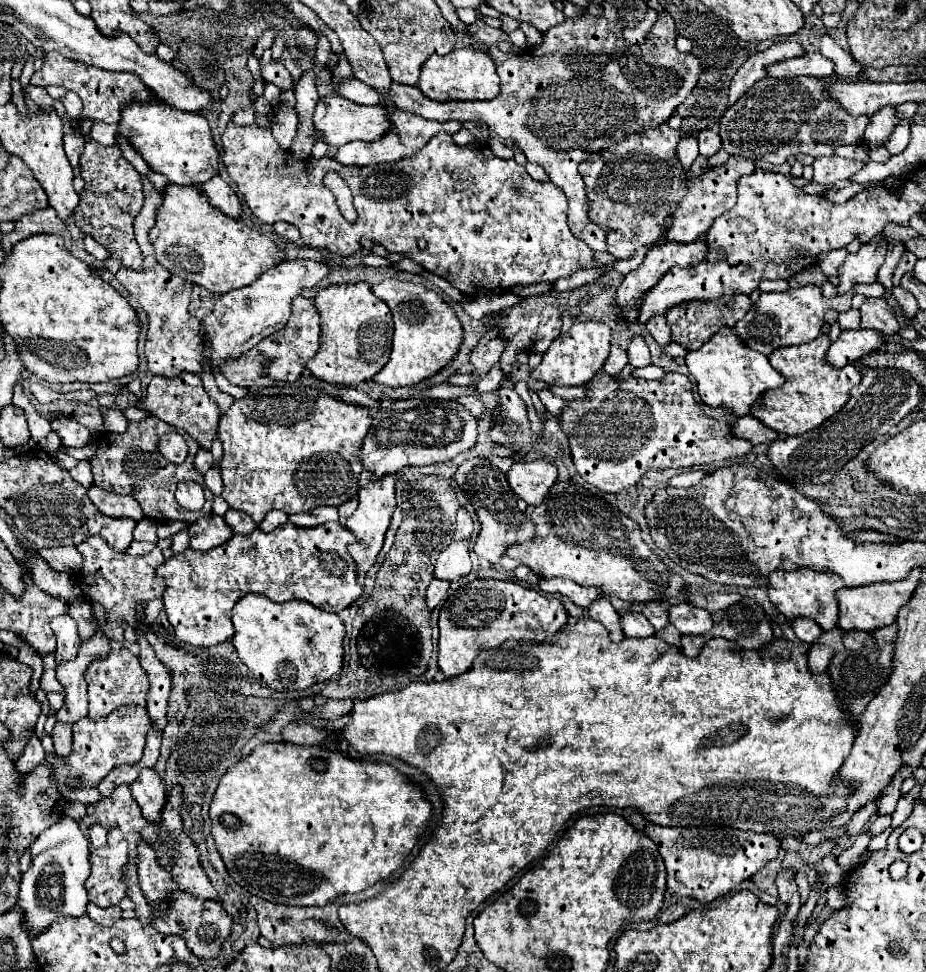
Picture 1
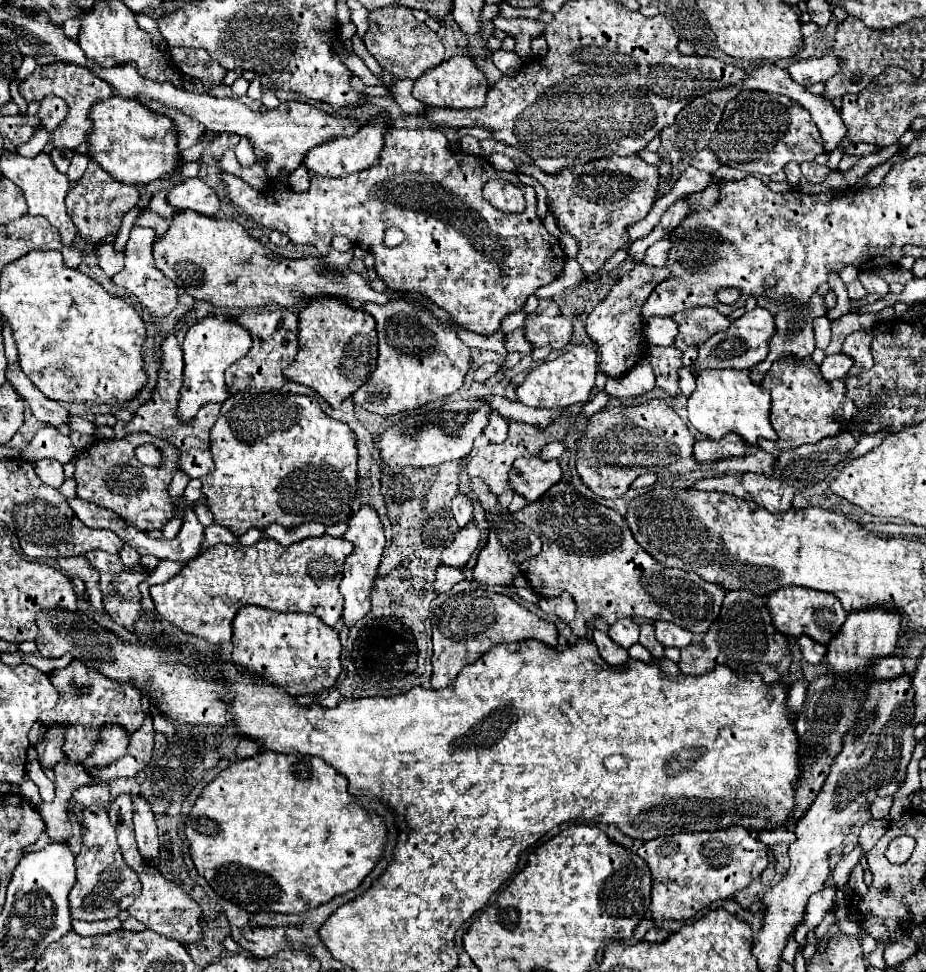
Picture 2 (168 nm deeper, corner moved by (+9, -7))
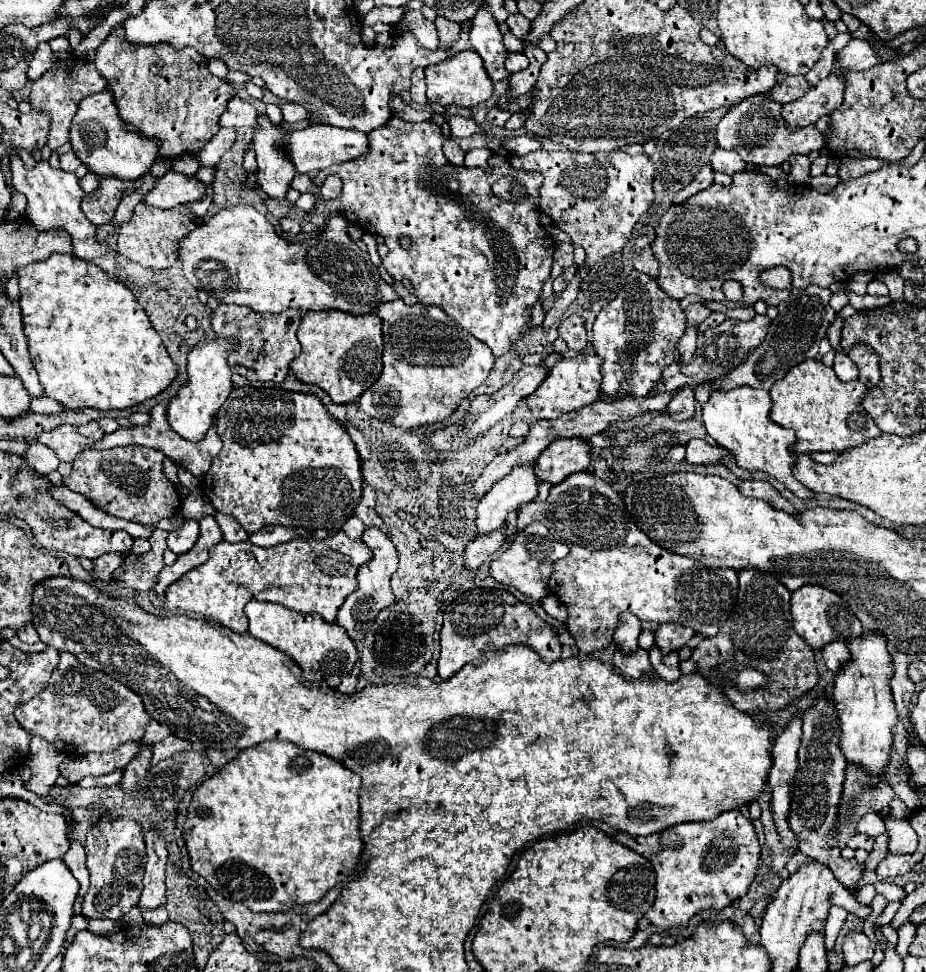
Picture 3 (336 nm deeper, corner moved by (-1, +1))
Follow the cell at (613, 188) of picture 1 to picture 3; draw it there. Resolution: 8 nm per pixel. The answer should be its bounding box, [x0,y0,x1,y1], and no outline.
[508,149,654,265]

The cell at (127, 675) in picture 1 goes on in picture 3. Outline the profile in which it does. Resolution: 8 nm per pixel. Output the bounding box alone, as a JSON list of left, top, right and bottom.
[14,651,150,755]

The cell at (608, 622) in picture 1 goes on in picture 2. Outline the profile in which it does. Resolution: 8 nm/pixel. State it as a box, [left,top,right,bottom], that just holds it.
[592,629,628,665]

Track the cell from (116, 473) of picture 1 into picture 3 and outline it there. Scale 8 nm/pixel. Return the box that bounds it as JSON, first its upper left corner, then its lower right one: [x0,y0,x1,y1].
[64,447,180,525]

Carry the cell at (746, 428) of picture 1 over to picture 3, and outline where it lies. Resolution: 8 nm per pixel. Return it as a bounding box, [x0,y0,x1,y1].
[684,439,728,465]

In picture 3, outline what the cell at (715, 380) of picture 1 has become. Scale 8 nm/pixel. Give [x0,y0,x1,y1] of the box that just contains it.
[702,387,814,501]

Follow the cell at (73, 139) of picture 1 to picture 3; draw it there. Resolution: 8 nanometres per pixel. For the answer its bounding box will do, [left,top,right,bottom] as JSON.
[60,151,80,171]

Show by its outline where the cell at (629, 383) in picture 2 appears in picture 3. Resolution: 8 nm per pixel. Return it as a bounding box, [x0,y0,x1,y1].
[654,315,770,393]

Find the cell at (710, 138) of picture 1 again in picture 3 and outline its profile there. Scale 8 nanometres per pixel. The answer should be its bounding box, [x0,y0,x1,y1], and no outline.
[710,147,746,175]

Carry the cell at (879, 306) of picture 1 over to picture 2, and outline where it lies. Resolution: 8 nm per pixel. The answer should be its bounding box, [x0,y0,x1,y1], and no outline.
[842,329,874,375]

